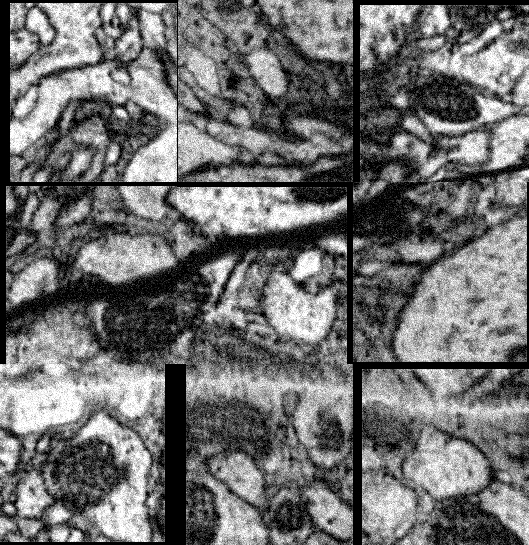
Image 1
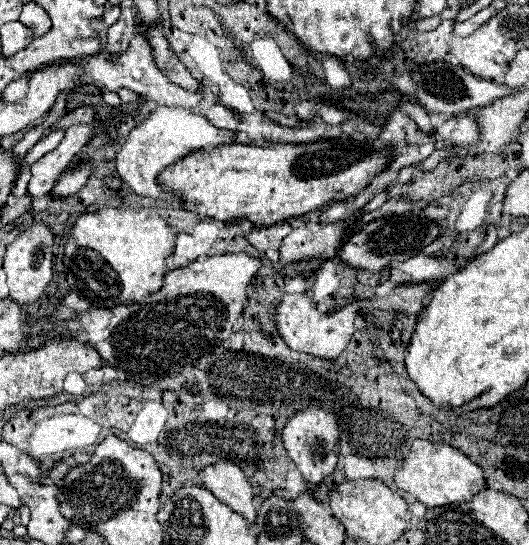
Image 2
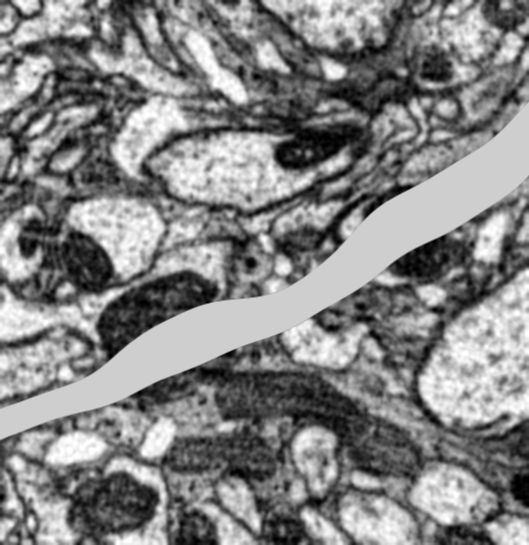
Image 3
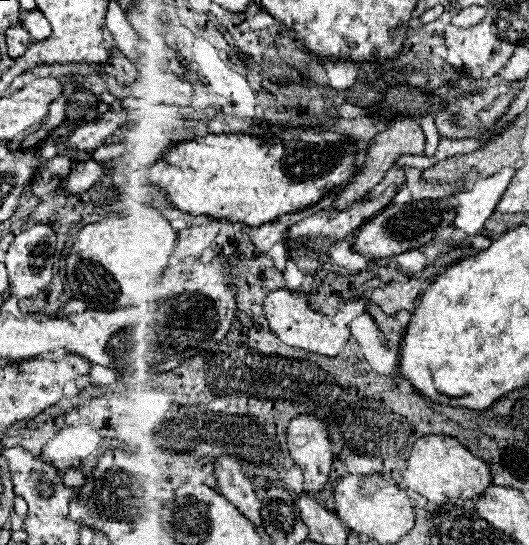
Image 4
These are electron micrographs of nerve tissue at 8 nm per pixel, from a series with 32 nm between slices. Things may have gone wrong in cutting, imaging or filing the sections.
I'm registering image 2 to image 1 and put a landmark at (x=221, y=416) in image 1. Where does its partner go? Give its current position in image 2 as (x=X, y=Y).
(x=211, y=433)

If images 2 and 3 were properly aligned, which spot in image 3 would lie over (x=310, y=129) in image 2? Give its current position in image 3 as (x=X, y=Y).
(x=303, y=117)

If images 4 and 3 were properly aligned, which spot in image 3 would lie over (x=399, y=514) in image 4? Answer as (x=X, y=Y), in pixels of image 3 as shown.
(x=407, y=535)

